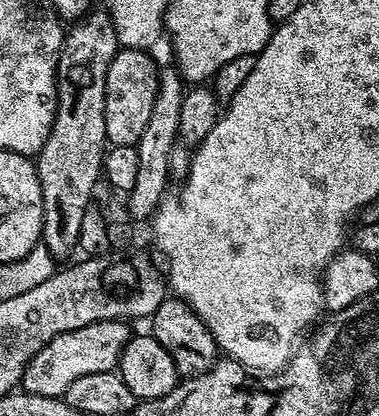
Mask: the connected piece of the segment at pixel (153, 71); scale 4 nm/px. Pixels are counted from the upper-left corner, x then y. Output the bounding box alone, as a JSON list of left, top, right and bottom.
[104,47,160,146]

